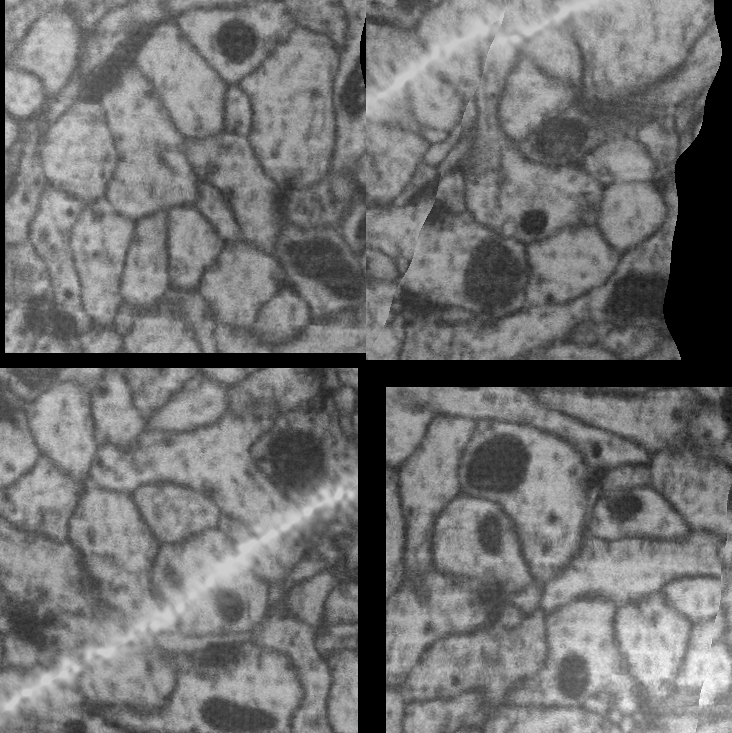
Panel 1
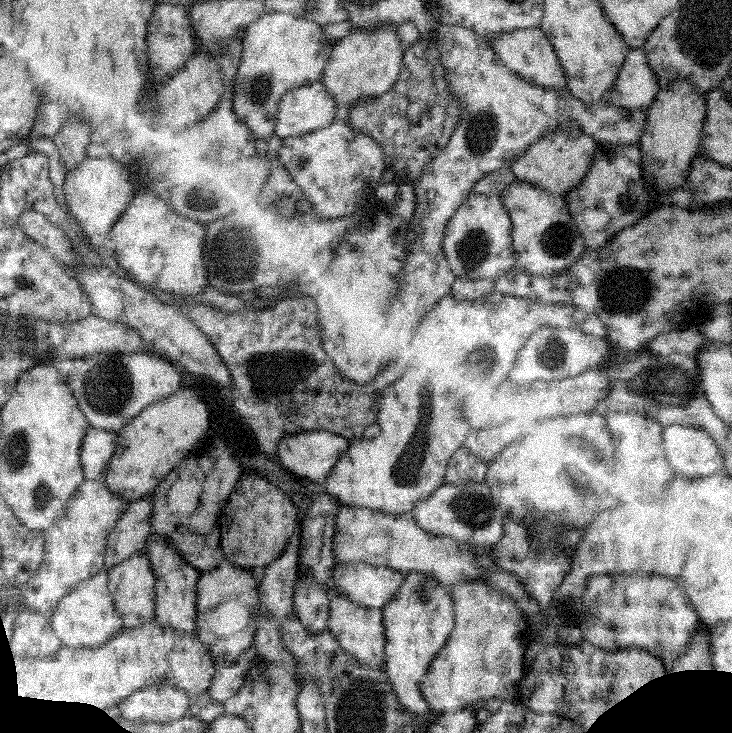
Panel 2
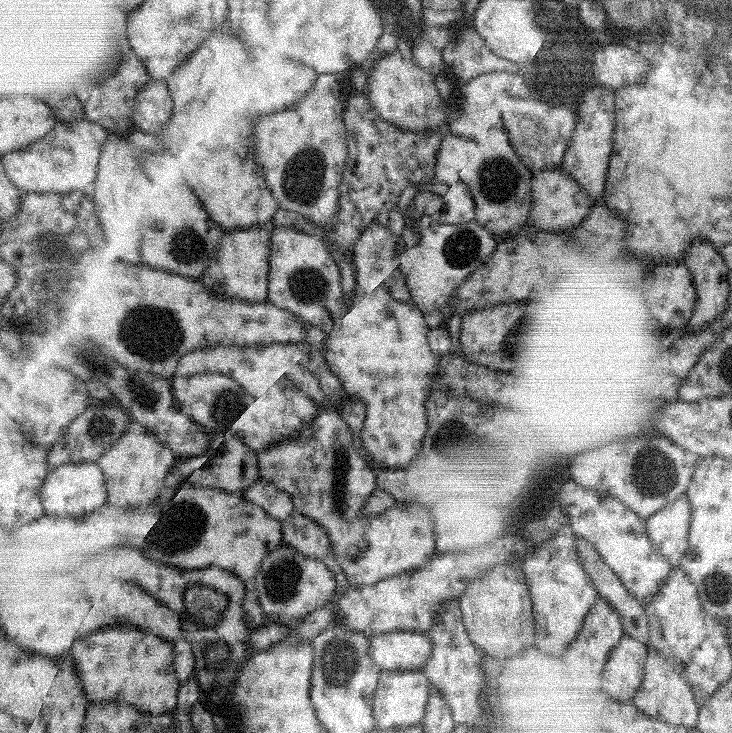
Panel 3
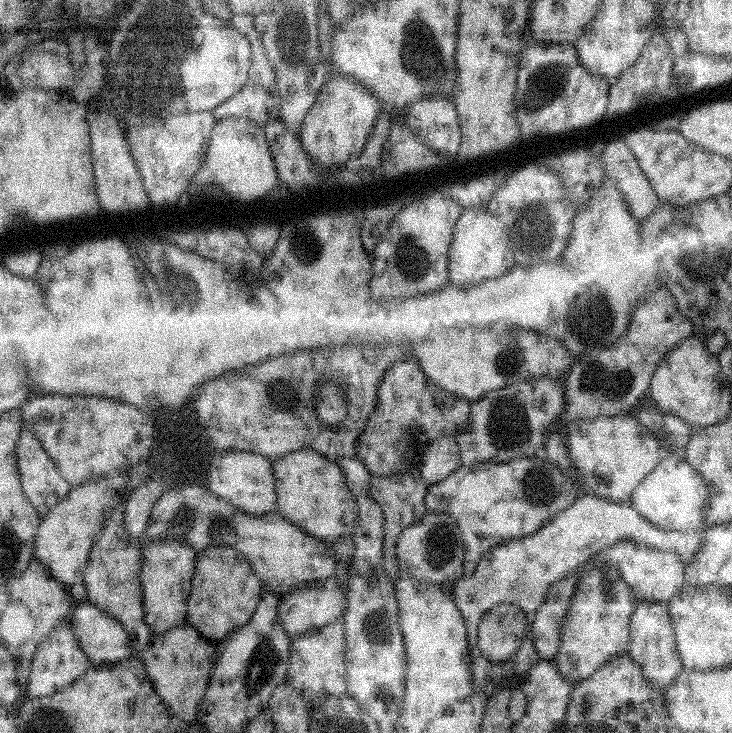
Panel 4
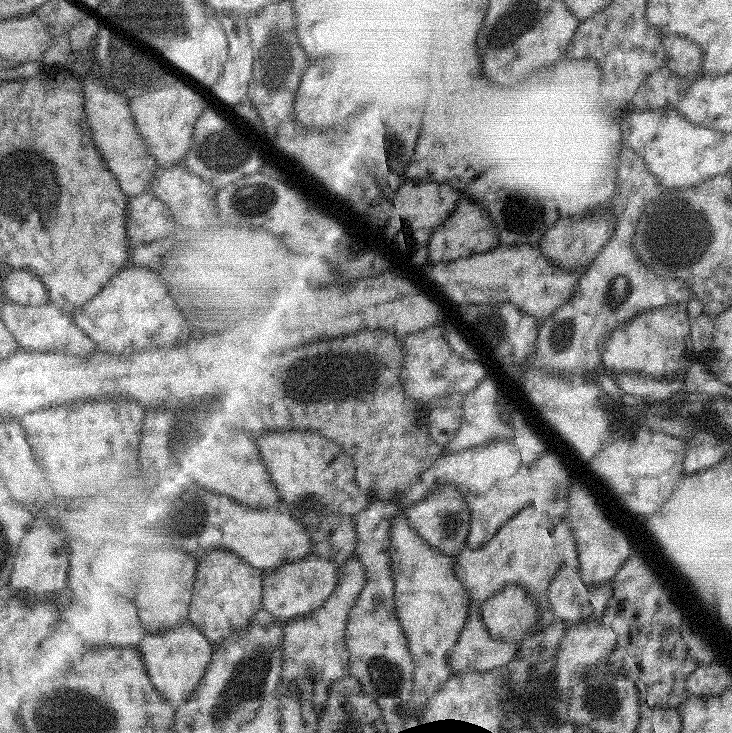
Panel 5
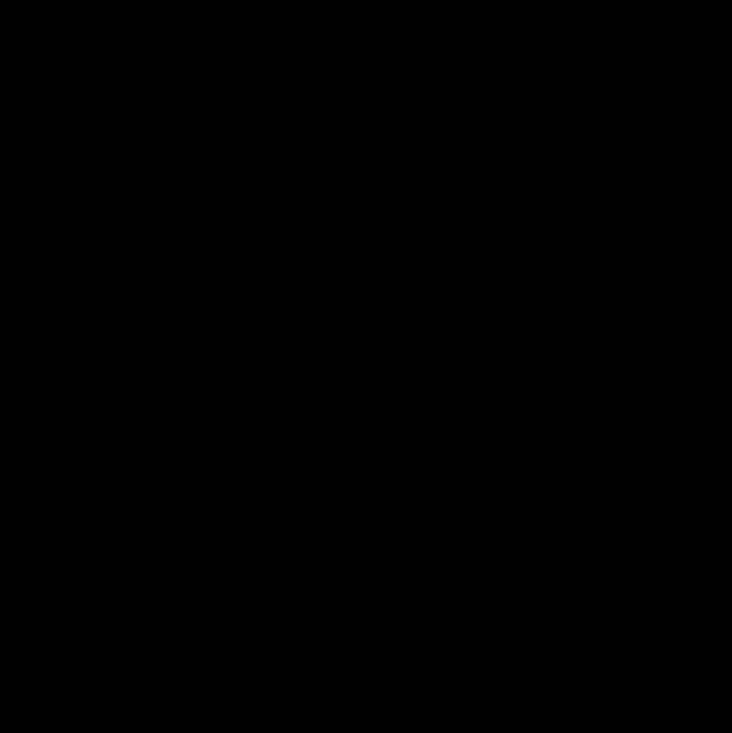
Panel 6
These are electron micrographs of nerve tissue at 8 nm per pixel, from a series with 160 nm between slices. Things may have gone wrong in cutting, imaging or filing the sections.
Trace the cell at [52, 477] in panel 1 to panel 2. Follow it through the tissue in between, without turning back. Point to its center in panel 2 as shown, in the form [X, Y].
[708, 183]

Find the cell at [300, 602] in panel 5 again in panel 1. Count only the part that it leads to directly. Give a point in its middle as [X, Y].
[697, 599]

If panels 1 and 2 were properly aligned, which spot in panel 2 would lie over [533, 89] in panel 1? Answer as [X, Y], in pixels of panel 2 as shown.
[188, 53]

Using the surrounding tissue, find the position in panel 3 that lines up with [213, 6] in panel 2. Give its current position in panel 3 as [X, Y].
[548, 90]

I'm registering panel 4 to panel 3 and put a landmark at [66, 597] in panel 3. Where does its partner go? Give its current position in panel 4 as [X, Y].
[681, 597]

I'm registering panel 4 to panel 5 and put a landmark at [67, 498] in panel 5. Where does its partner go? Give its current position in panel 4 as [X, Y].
[75, 494]

